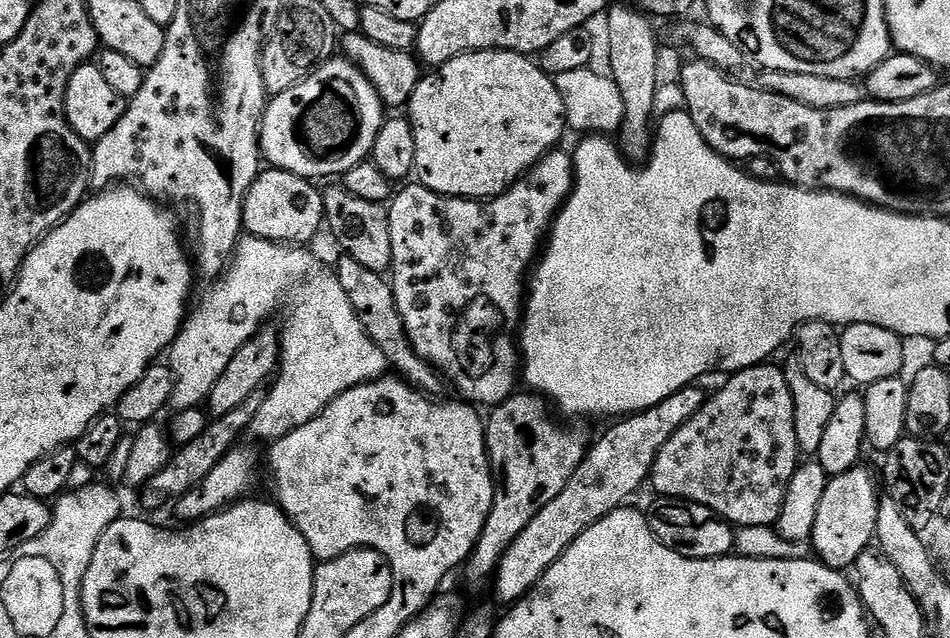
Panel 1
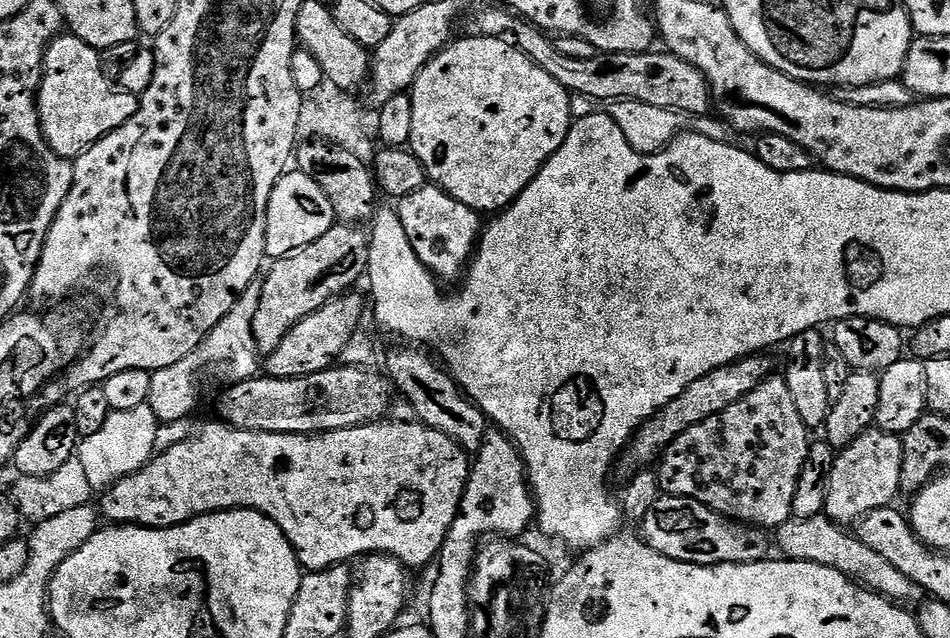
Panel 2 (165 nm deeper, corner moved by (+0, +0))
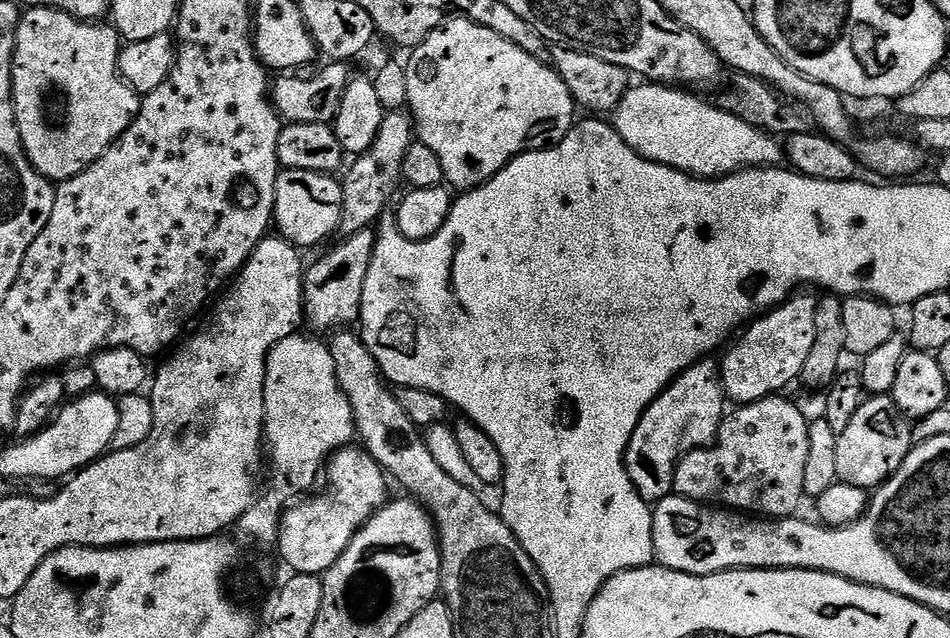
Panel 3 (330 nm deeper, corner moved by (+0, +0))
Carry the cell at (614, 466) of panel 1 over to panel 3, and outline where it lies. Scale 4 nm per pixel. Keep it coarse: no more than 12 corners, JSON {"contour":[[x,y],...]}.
{"contour":[[789,296],[719,361],[733,405],[803,377],[817,297]]}

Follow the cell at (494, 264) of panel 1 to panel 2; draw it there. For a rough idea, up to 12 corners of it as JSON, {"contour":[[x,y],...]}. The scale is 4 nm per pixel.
{"contour":[[435,186],[399,200],[402,230],[433,276],[467,269],[481,213]]}

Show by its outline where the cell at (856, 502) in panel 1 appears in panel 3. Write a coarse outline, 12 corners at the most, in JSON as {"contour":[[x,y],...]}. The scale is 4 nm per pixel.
{"contour":[[891,395],[838,433],[838,477],[875,490],[914,447]]}

